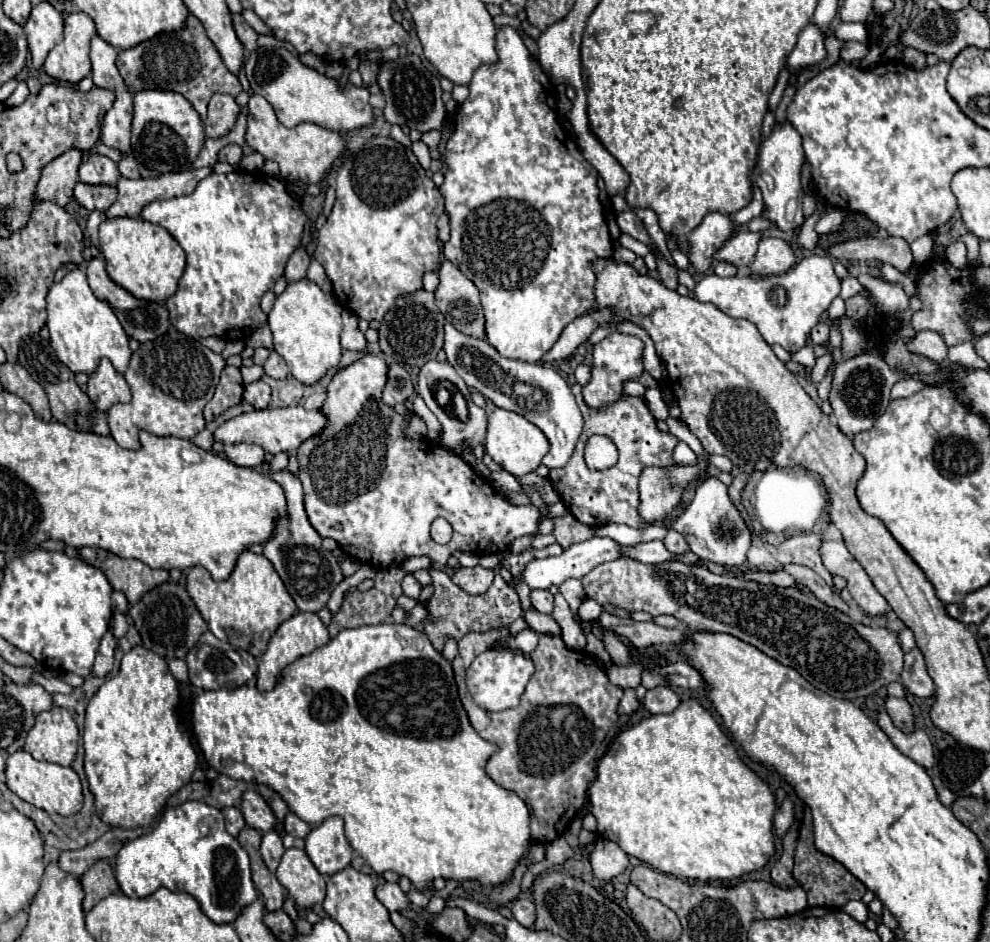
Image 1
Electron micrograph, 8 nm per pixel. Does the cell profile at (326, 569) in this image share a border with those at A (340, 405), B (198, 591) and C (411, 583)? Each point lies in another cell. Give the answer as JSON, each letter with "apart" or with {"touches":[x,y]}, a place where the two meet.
{"A":{"touches":[305,509]},"B":{"touches":[281,581]},"C":"apart"}

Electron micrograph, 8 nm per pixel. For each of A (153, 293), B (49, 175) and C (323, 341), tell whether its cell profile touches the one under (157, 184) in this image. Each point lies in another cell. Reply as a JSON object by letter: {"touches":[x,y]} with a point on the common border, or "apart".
{"A":{"touches":[124,216]},"B":"apart","C":"apart"}

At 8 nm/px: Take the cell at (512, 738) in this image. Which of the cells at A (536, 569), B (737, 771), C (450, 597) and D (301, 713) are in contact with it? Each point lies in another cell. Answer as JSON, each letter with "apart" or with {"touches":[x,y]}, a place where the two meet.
{"A":"apart","B":{"touches":[591,782]},"C":{"touches":[483,631]},"D":{"touches":[492,755]}}

